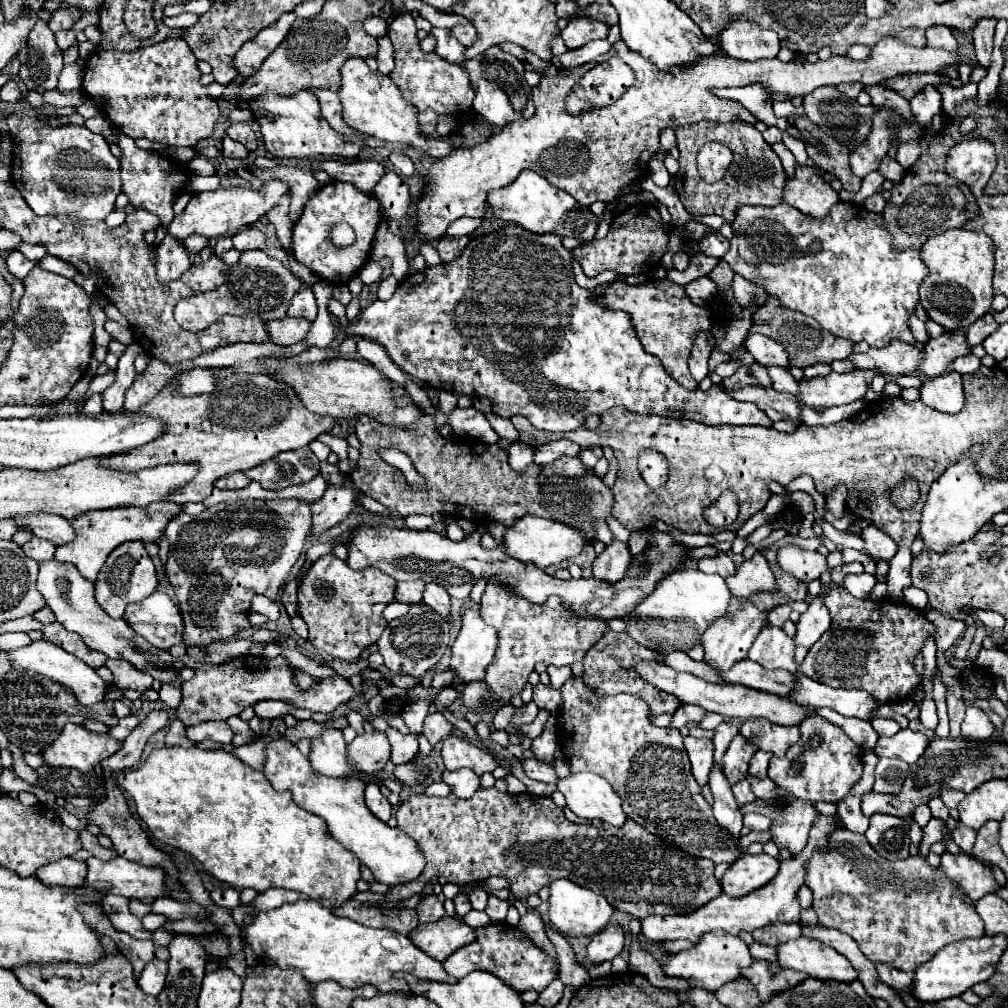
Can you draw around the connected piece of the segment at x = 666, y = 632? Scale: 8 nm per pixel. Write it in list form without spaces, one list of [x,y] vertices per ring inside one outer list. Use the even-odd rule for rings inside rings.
[[[680,570],[666,576],[658,588],[636,608],[636,612],[626,620],[628,634],[646,648],[658,652],[684,650],[688,652],[698,644],[706,628],[718,618],[722,618],[730,604],[730,590],[722,576],[704,574],[700,570]]]

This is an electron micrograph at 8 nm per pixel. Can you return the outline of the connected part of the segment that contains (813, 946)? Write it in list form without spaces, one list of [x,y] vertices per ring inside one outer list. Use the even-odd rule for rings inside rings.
[[[800,936],[780,944],[776,950],[780,966],[806,972],[812,978],[838,982],[852,982],[858,978],[850,960],[820,940]]]

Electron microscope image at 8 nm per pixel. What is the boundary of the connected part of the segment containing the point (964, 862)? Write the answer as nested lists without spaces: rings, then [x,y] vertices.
[[[944,852],[940,856],[940,870],[954,884],[958,884],[958,888],[966,896],[970,896],[974,902],[998,888],[994,876],[992,876],[992,870],[984,862],[972,858],[964,852],[960,852],[960,854]]]

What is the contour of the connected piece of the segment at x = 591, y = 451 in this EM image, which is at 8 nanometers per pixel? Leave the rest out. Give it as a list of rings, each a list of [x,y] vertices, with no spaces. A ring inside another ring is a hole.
[[[584,448],[584,450],[580,452],[580,458],[582,458],[582,462],[586,464],[586,468],[594,468],[596,462],[598,462],[602,456],[604,456],[604,454],[602,454],[602,448]]]

